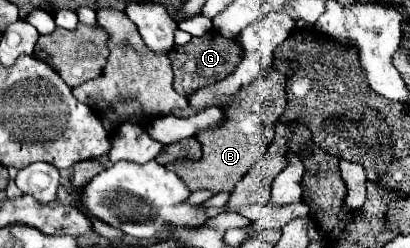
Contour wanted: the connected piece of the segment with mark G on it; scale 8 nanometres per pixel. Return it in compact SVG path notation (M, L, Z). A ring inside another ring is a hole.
M209 31L203 37L193 37L187 45L183 47L173 47L169 51L169 57L173 61L173 89L185 97L193 95L197 89L213 85L217 81L223 81L229 73L233 73L233 69L241 63L239 57L239 45L233 39L223 37L217 31Z

